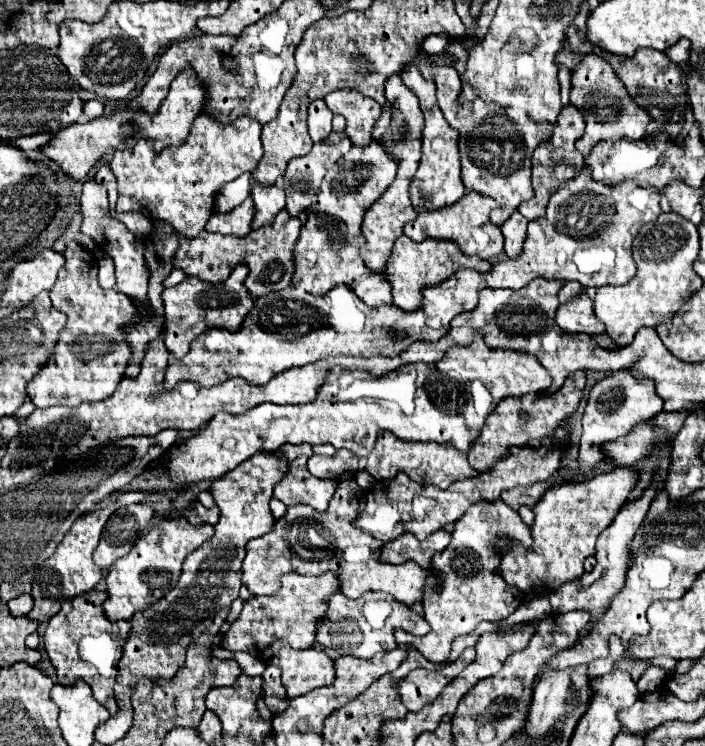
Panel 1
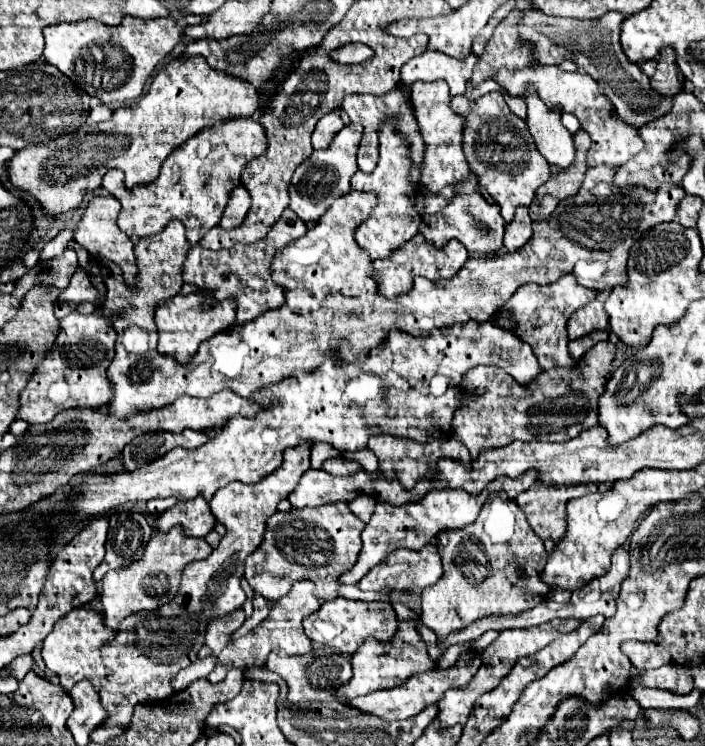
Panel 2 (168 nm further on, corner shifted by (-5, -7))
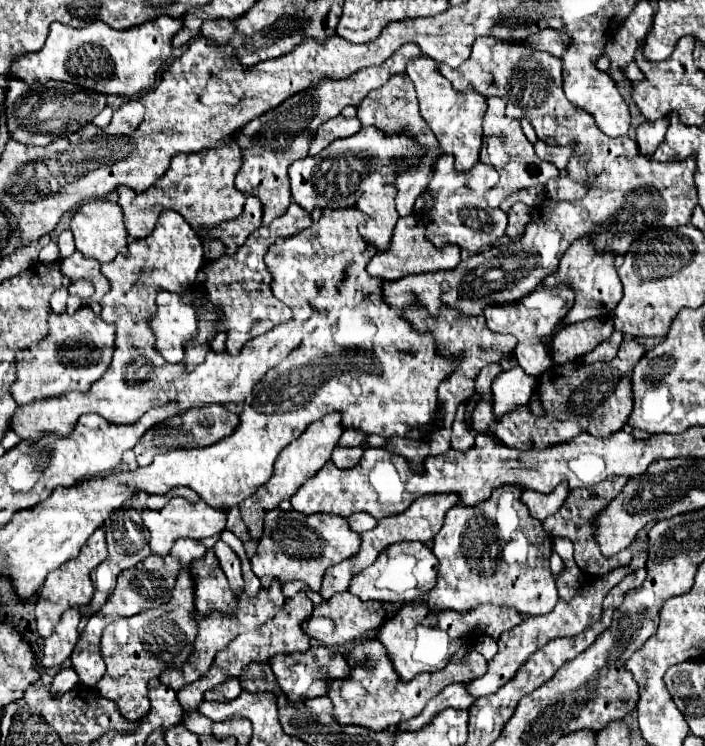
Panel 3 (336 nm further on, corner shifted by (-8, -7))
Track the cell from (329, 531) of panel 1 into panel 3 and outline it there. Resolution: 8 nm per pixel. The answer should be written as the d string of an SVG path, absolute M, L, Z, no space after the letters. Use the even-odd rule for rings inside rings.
M271 509L265 515L265 531L259 539L257 553L251 559L251 569L261 579L263 589L271 585L271 579L277 579L279 583L303 581L311 591L319 591L325 571L335 563L351 559L359 547L359 533L351 531L347 519L341 519L341 515L313 513L307 517L291 509Z

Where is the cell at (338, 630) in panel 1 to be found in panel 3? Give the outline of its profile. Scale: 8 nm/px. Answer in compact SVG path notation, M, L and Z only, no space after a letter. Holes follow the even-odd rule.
M345 591L345 593L333 595L331 599L323 601L319 607L315 607L313 609L313 615L303 625L303 631L309 637L321 641L327 647L339 647L339 645L345 645L345 643L363 639L367 633L375 631L385 621L387 621L387 611L385 611L383 603L377 603L377 601L361 601L355 595L351 595L349 591Z

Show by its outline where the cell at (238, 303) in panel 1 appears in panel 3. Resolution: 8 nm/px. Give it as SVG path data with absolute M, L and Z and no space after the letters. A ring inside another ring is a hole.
M161 291L157 295L157 313L151 317L155 345L165 361L181 363L185 357L185 343L195 339L195 309L175 293Z

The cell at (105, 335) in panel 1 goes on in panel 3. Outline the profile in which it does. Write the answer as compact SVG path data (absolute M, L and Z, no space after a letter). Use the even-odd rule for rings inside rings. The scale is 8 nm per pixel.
M89 307L75 315L49 315L49 335L17 355L17 381L11 387L19 407L33 401L59 397L69 391L85 393L107 371L115 347L115 327L107 325Z

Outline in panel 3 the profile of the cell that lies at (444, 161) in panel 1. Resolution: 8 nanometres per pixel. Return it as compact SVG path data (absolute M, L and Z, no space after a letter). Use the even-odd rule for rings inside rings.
M425 55L407 63L407 75L415 83L421 117L427 121L427 125L435 133L441 145L441 151L455 157L457 171L469 171L479 161L479 149L481 149L481 137L483 137L481 119L485 113L485 97L471 89L457 93L451 87L451 83L437 71L437 63Z

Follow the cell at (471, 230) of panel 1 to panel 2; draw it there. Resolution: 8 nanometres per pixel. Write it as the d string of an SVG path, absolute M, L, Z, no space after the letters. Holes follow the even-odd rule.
M474 173L458 181L454 187L456 187L454 199L442 211L422 217L422 227L420 227L422 235L426 237L428 243L436 247L444 247L450 239L458 239L472 257L496 255L502 249L502 235L504 235L504 219L498 211L498 205L486 203L478 187L478 177Z

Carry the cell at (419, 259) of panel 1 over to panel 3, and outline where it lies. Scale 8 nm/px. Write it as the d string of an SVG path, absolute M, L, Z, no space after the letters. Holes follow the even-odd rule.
M409 215L397 221L393 239L391 239L391 247L385 253L377 253L369 265L367 265L367 273L371 277L379 277L379 279L401 279L405 275L415 275L415 273L423 273L423 271L451 271L453 267L457 267L457 263L461 261L461 249L457 245L447 245L445 249L437 249L433 243L429 243L429 239L425 239L425 225L419 217Z

